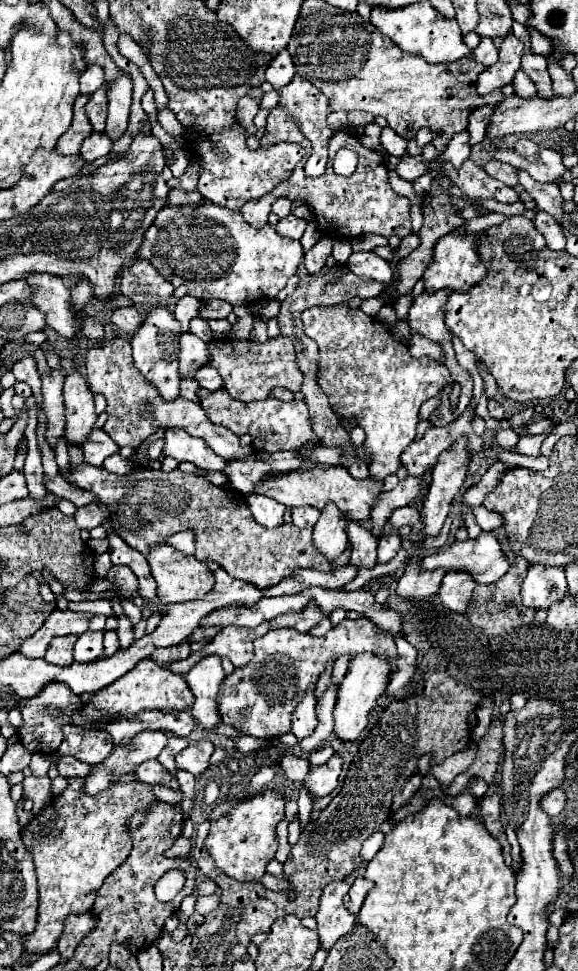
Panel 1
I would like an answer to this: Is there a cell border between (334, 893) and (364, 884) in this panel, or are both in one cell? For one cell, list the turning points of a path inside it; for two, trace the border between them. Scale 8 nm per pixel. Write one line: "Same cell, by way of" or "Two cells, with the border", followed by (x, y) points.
Two cells, with the border (351, 885), (348, 894), (344, 897), (344, 903), (352, 913), (357, 914)

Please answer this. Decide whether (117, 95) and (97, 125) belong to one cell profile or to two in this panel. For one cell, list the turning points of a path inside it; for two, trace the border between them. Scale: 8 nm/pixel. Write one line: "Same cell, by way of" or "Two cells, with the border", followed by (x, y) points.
Two cells, with the border (104, 132), (108, 112), (107, 86)

